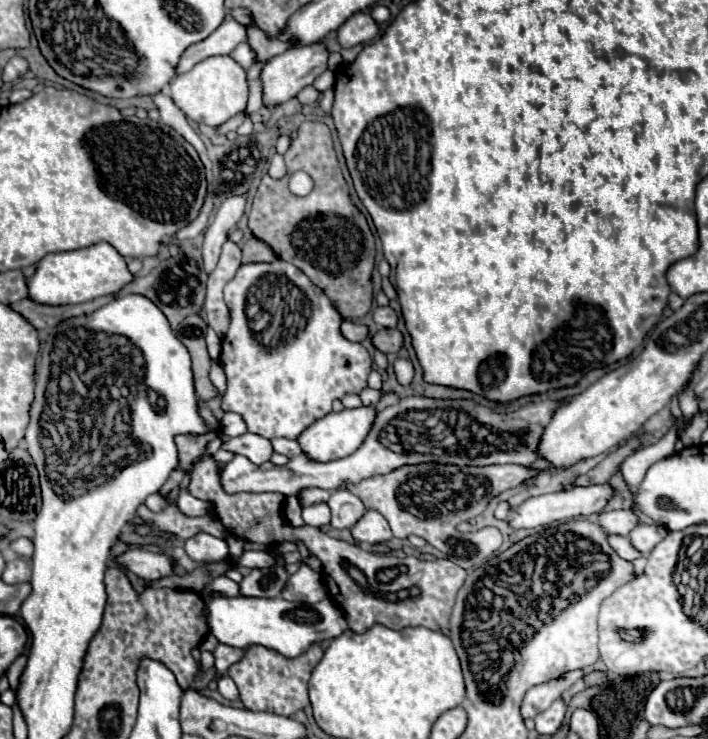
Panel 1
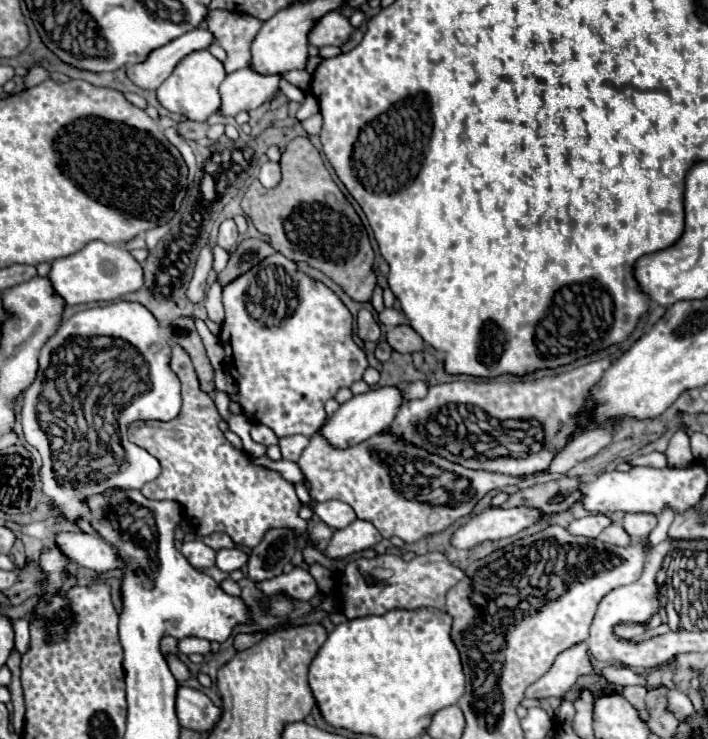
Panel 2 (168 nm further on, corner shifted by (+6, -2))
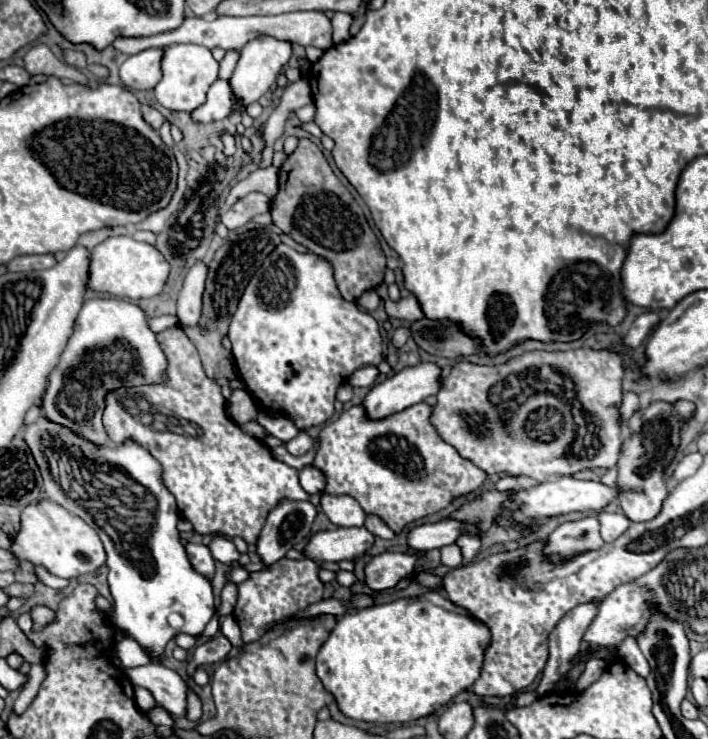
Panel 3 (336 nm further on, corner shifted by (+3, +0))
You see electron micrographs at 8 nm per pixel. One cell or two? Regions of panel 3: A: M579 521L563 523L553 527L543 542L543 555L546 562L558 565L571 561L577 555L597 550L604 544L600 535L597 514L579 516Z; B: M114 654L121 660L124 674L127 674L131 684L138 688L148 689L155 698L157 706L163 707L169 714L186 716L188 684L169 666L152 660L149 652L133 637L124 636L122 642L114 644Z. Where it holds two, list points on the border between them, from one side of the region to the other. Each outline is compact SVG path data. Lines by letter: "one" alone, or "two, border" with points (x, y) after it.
A: one
B: two, border (152, 661), (147, 664), (123, 668)

